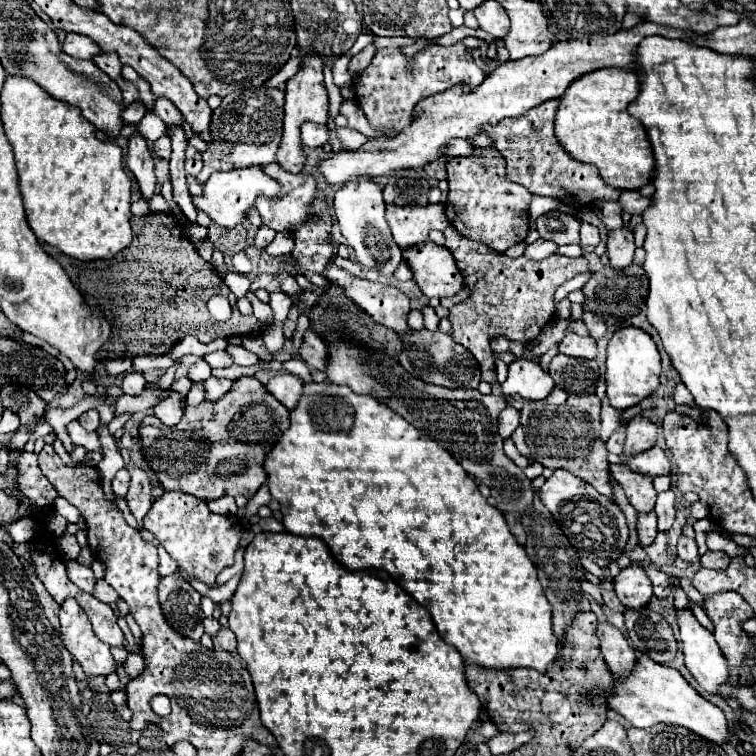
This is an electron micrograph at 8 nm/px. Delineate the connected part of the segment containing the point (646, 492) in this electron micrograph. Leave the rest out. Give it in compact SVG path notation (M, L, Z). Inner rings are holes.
M611 464L611 474L621 484L627 494L627 500L637 512L651 512L657 500L657 492L653 488L653 480L629 470L625 464Z

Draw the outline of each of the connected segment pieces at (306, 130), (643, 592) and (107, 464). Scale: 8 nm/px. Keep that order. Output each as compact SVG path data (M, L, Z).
M305 122L301 126L301 140L305 146L309 148L321 148L327 142L331 142L331 134L329 134L329 126L327 124L313 124L313 122Z
M633 562L629 568L619 572L619 576L615 578L615 594L619 602L631 610L641 610L643 606L649 604L653 588L649 576L643 572L643 568L637 562Z
M101 424L99 430L97 430L97 436L99 436L101 448L103 448L103 460L97 464L97 472L99 472L101 486L107 500L115 505L115 495L112 491L111 480L113 480L113 476L117 474L117 470L123 468L125 462L123 462L123 458L121 458L121 454L119 454L117 440L111 436L111 432L107 430L107 426Z

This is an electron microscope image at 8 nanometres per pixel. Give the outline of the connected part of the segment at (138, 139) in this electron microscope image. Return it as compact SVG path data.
M137 132L129 138L129 148L127 148L127 168L133 172L137 184L139 184L139 192L141 198L145 202L149 202L155 194L155 172L153 172L153 158L151 152L147 148L145 138Z

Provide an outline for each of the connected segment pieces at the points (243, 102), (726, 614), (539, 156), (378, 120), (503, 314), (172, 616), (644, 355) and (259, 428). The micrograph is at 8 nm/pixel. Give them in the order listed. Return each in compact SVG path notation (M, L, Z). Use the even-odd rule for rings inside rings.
M249 86L229 94L221 102L221 106L213 110L211 120L213 144L209 144L209 150L203 154L203 170L197 174L197 182L205 184L211 178L211 174L221 170L275 162L275 154L279 150L283 132L283 102L285 92L271 86L259 86L259 88ZM247 140L259 140L259 146Z
M717 592L705 598L705 612L715 626L715 640L729 662L729 672L739 674L745 652L753 650L751 636L741 630L741 622L753 618L753 610L737 592Z
M547 100L533 110L517 118L505 118L497 126L485 126L485 134L493 142L493 148L505 158L505 170L509 182L525 186L531 194L551 196L563 202L575 202L577 206L589 206L599 200L619 200L621 190L601 180L599 172L591 164L573 160L553 134L553 122L557 112L557 100Z
M457 42L453 46L429 46L423 52L415 52L413 62L409 62L399 48L377 50L371 64L363 70L363 74L355 78L355 90L357 102L373 128L403 130L409 126L409 122L413 122L415 106L423 98L441 94L461 82L465 82L465 86L477 86L483 80L485 76L473 62L469 50L463 46L463 42Z
M453 226L445 228L443 234L445 246L453 254L461 274L465 274L465 286L469 288L469 298L449 310L451 336L457 344L465 346L475 356L481 368L481 378L489 384L495 384L497 372L491 340L503 336L507 340L517 340L523 344L533 342L553 320L555 290L573 276L587 272L589 262L585 256L567 258L561 254L553 254L541 262L529 260L525 256L509 258L505 254L489 250L479 242L463 238Z
M171 574L159 582L159 602L167 622L179 634L199 642L203 636L201 594L179 574Z
M621 328L613 334L607 346L607 398L617 410L627 410L637 406L643 398L651 396L659 386L661 376L661 356L651 340L651 336L639 328Z
M243 376L217 402L203 400L203 404L199 404L199 408L191 412L191 416L189 418L183 416L179 428L177 426L169 428L155 416L145 416L139 426L141 454L147 460L149 468L155 472L163 490L191 494L201 500L215 500L225 494L229 496L243 494L245 498L251 498L259 490L259 486L267 480L263 460L267 452L273 448L273 444L279 440L283 430L289 428L289 410L281 402L277 402L257 378Z

